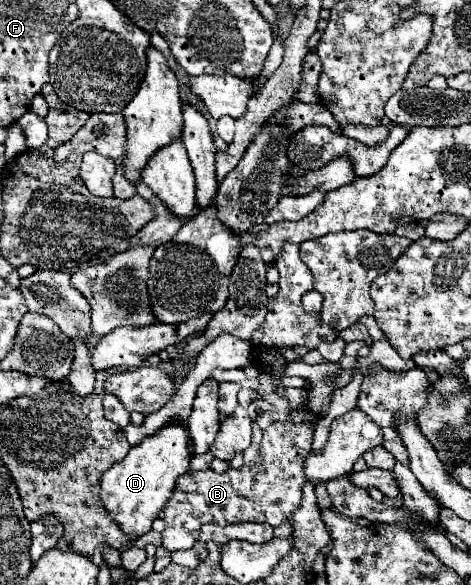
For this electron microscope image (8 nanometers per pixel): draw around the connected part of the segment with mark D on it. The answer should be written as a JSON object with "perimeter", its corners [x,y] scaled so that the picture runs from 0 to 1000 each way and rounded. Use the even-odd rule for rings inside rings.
{"perimeter":[[[357,725],[327,745],[314,745],[293,762],[276,766],[263,786],[246,790],[217,810],[212,862],[221,872],[229,872],[229,879],[238,879],[238,889],[276,923],[297,920],[323,903],[323,889],[340,882],[357,851],[365,848],[374,817],[399,807],[403,773],[395,756],[395,735],[378,725]]]}

